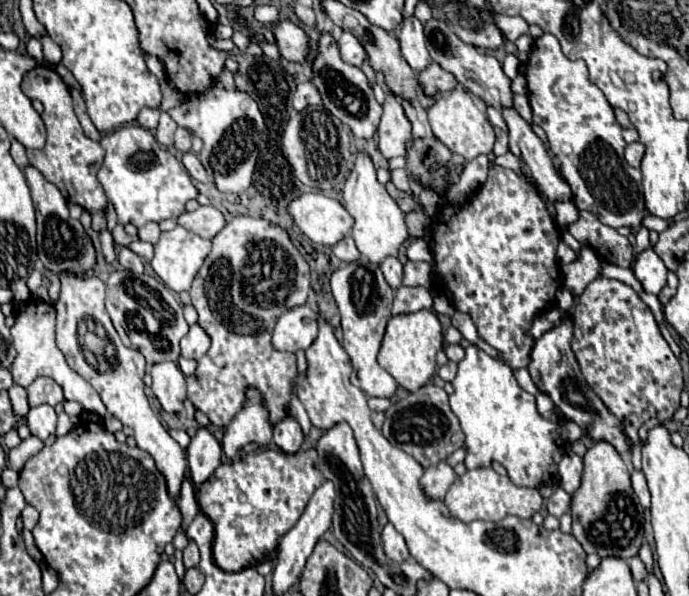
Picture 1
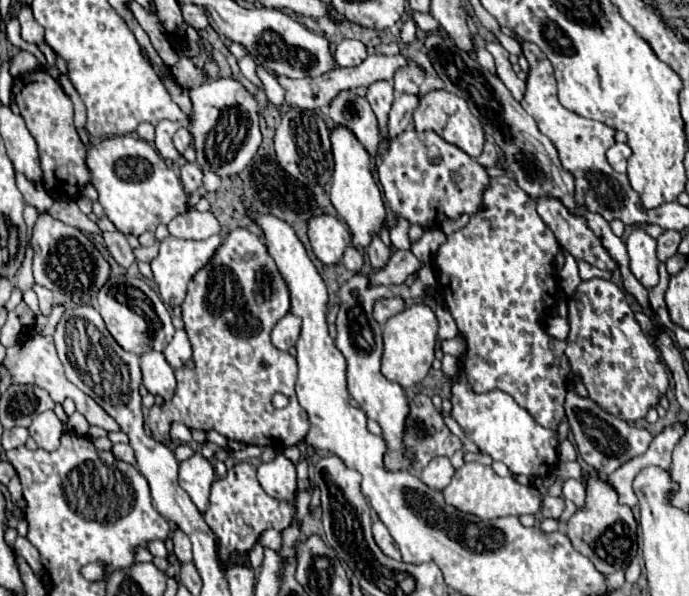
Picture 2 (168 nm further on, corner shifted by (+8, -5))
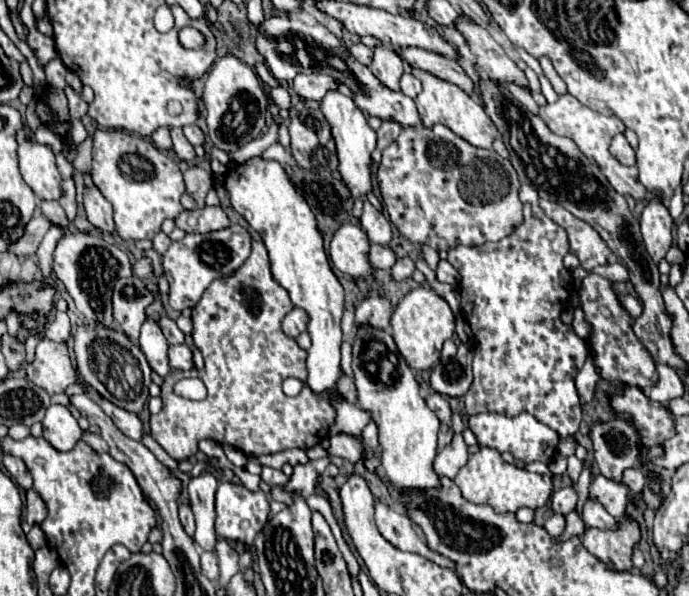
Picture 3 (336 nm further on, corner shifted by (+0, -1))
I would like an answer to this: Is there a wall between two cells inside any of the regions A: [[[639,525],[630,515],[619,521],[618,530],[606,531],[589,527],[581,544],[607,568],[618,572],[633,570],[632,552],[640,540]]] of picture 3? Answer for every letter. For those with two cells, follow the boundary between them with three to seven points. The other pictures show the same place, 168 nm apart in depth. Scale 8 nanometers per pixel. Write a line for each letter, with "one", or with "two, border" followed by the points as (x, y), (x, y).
A: one

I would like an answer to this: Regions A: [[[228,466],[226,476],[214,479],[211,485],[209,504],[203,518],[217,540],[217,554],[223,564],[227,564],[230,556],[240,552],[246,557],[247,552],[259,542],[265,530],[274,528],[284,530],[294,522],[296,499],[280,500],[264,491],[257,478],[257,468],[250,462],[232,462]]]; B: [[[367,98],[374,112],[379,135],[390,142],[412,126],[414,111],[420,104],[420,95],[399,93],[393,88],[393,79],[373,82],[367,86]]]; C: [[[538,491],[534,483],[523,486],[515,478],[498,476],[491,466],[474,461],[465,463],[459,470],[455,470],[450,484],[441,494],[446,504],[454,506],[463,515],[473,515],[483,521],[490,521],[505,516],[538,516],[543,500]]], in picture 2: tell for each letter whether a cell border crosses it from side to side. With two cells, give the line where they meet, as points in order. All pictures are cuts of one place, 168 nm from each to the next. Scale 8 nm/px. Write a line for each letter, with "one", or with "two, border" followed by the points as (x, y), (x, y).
A: one
B: two, border (396, 94), (390, 106), (387, 119), (389, 141)
C: one

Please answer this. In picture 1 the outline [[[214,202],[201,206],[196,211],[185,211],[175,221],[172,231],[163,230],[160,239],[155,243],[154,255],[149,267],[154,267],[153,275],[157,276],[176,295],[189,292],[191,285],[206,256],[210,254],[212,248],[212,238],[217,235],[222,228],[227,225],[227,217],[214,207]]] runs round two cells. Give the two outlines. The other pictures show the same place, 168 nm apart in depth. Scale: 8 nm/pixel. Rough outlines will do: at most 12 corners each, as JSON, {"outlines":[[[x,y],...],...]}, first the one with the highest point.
{"outlines":[[[209,205],[185,211],[175,221],[212,240],[228,222]],[[174,225],[149,267],[176,295],[189,292],[211,239]]]}

